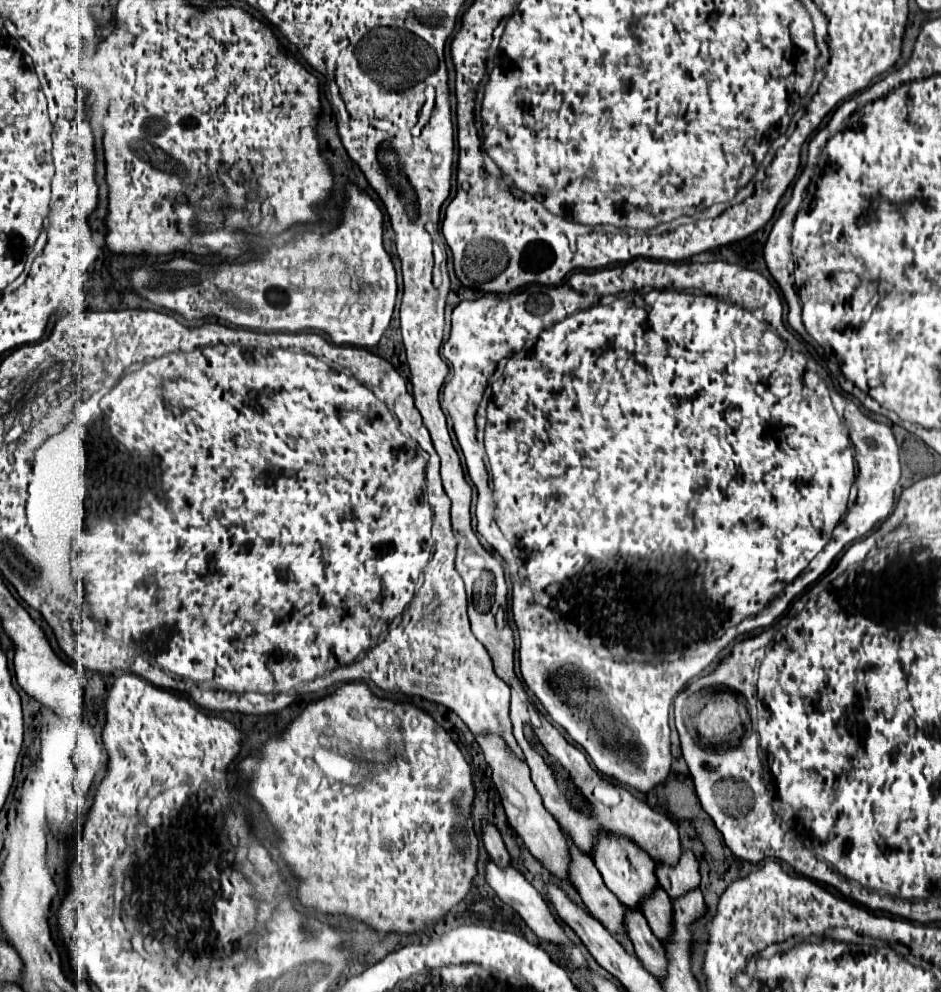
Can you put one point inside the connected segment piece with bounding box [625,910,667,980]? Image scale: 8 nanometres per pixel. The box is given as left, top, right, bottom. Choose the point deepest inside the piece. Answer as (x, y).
(649, 950)

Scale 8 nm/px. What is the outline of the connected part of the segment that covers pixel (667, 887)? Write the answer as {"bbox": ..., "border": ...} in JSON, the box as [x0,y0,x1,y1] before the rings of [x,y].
{"bbox":[657,852,699,900],"border":[[[683,852],[681,860],[675,868],[671,866],[657,866],[657,878],[661,888],[669,894],[671,900],[689,894],[691,890],[699,888],[699,862],[693,852]]]}

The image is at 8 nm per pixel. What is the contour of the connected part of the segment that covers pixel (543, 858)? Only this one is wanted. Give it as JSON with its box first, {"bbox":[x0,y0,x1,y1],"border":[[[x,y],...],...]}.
{"bbox":[477,738,571,884],"border":[[[477,738],[477,742],[487,758],[487,764],[493,768],[493,782],[501,794],[511,828],[515,828],[527,850],[543,864],[543,868],[547,868],[555,878],[571,884],[569,880],[571,856],[569,856],[569,846],[565,844],[567,840],[561,834],[561,828],[557,826],[555,818],[545,810],[541,796],[529,778],[529,766],[521,766],[521,762],[513,762],[513,758],[509,758],[509,754],[501,750],[501,742],[497,742],[497,738]]]}

